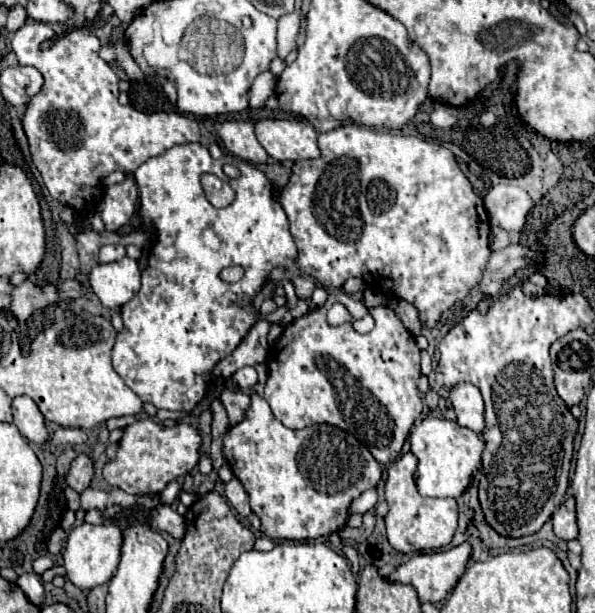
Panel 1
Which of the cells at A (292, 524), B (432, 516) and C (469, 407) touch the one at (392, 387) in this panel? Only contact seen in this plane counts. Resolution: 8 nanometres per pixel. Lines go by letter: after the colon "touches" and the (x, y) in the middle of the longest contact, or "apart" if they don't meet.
A: touches (321, 423)
B: touches (394, 460)
C: apart

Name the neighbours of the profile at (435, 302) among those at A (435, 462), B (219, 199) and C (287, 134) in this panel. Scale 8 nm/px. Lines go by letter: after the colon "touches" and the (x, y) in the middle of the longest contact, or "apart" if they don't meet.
A: apart
B: apart
C: touches (315, 157)

